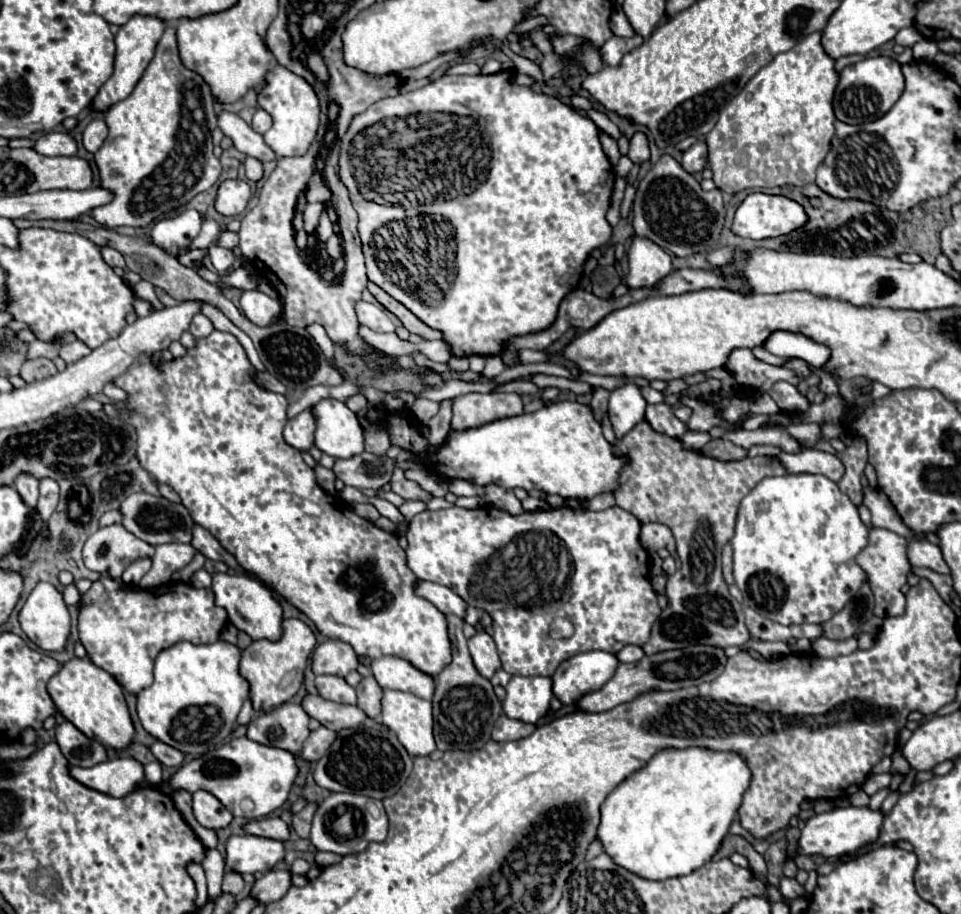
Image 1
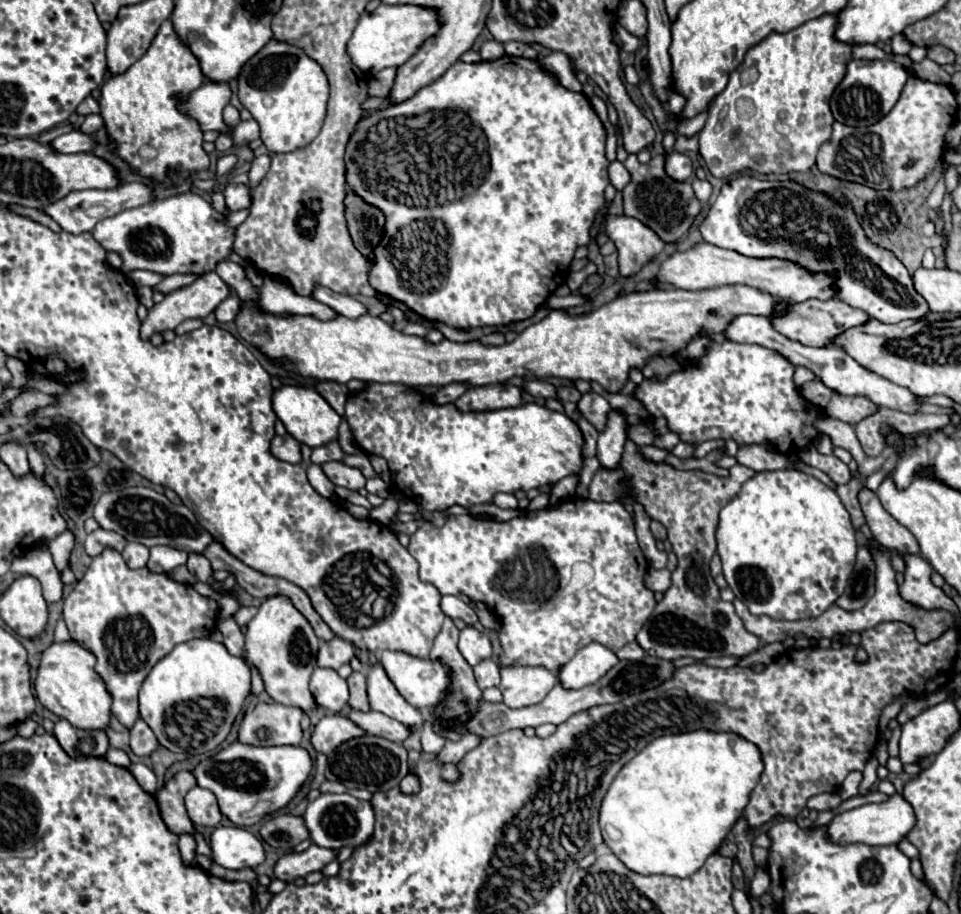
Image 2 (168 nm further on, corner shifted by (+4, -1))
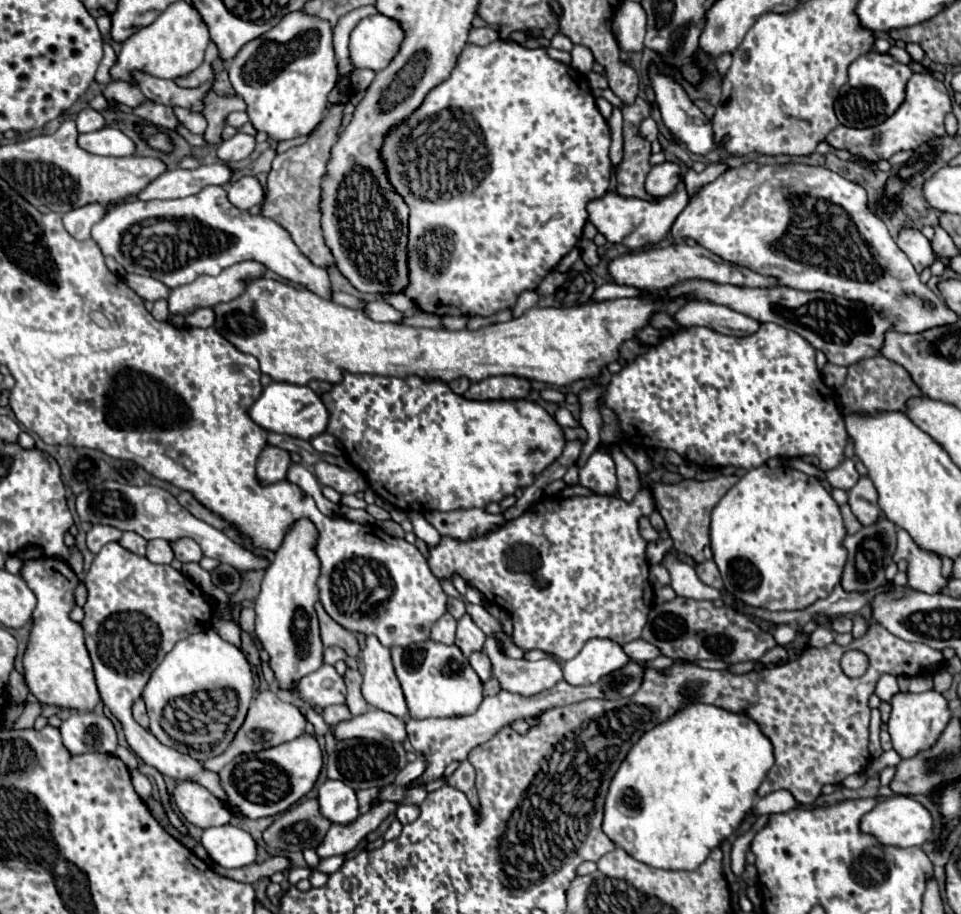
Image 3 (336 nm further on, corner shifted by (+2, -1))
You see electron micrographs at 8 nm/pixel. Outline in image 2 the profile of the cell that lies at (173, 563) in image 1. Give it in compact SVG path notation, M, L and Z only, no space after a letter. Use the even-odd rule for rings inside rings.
M150 547L150 559L148 559L148 569L156 571L156 573L170 573L172 569L186 565L188 561L188 553L186 551L178 551L174 547Z

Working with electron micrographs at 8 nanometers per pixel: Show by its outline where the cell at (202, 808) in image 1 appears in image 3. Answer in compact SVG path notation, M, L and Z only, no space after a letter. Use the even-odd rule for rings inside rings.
M190 781L176 783L172 799L176 803L176 809L182 813L182 817L200 829L212 825L228 825L232 819L224 803L198 783Z

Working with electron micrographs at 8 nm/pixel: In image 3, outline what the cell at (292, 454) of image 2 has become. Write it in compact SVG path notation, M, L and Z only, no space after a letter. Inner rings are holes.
M266 447L256 463L256 477L262 485L278 483L286 477L286 471L290 467L290 455L284 449L278 447Z

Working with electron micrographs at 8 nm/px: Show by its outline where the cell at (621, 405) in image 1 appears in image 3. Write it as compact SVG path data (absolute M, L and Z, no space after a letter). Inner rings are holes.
M602 451L592 453L586 465L580 469L578 485L588 487L594 495L618 495L616 469L612 457Z

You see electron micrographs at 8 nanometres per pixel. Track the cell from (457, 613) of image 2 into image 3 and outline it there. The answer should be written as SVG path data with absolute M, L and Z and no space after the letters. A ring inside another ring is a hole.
M466 603L466 611L472 615L472 619L476 621L476 625L478 625L488 637L500 639L500 641L498 641L500 647L512 639L508 633L502 631L502 623L500 623L498 619L494 619L482 605L470 605L470 603Z

